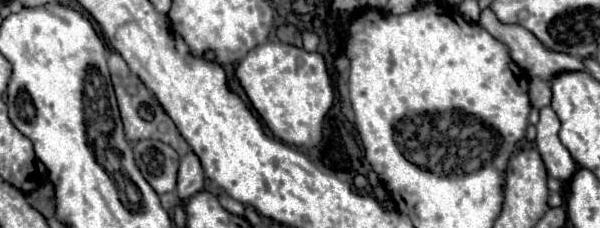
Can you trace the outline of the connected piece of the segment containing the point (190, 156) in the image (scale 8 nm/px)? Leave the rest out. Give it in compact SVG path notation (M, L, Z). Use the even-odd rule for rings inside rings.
M187 152L181 158L181 166L179 166L179 178L177 178L177 194L181 200L191 198L193 194L197 194L203 188L201 182L201 160L197 158L195 152Z

